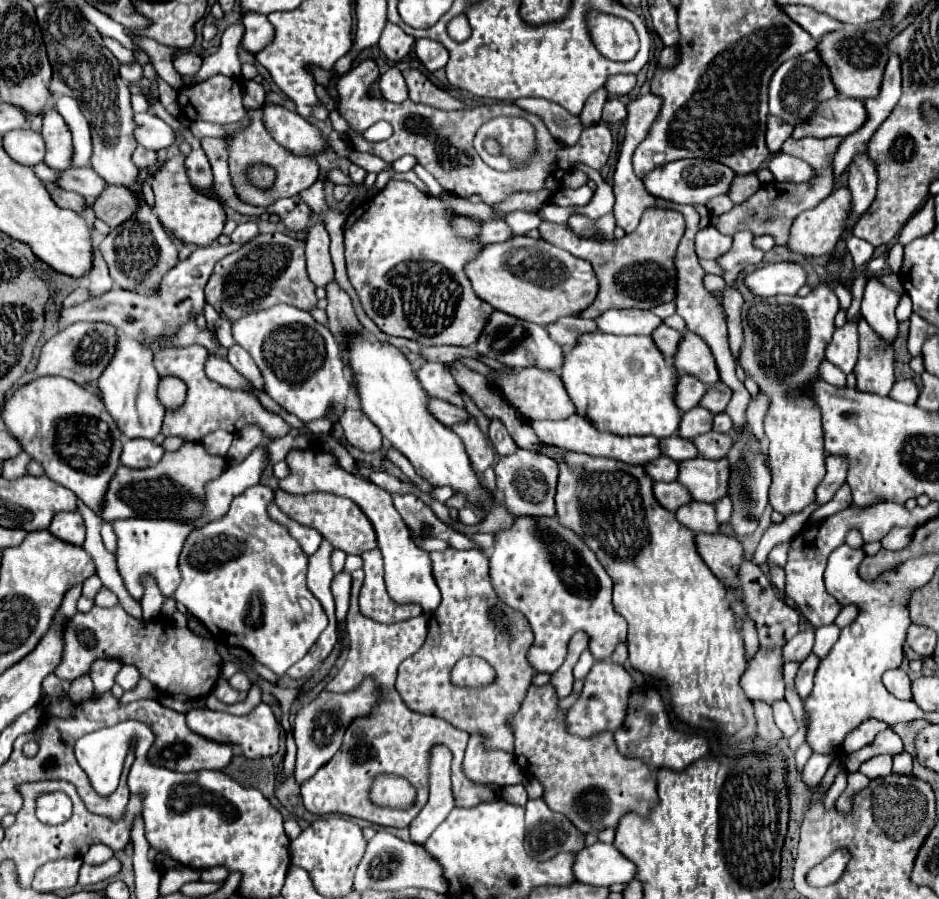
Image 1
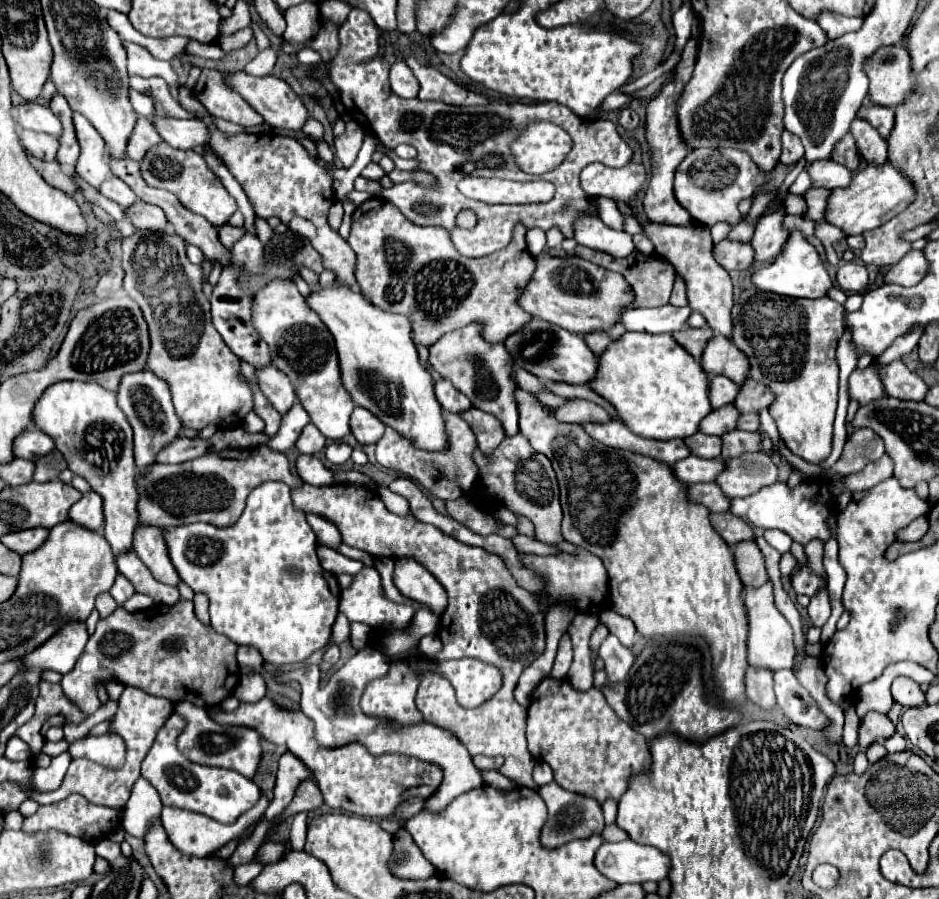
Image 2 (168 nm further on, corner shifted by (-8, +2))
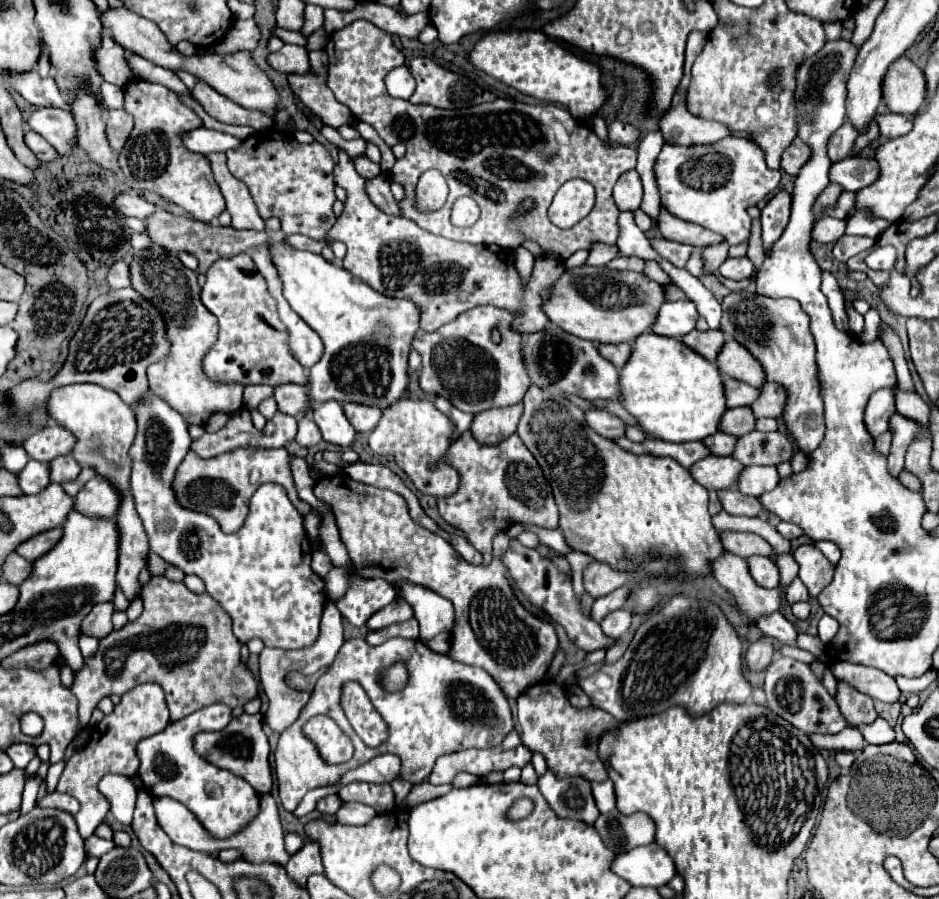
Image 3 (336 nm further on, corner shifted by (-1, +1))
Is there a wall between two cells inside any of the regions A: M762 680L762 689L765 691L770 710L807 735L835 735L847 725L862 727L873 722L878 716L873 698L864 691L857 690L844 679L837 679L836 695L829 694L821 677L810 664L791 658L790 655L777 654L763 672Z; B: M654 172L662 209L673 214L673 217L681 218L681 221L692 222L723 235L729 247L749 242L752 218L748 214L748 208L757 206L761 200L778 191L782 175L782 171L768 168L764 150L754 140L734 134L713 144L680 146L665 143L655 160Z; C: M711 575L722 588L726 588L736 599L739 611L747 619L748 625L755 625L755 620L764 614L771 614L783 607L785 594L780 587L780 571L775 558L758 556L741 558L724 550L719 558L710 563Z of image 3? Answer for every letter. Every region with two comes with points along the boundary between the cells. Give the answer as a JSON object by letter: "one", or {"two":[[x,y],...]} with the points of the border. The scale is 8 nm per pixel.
{"A":{"two":[[834,695],[838,709],[848,724]]},"B":"one","C":{"two":[[746,558],[750,575],[760,585],[767,588],[779,587]]}}

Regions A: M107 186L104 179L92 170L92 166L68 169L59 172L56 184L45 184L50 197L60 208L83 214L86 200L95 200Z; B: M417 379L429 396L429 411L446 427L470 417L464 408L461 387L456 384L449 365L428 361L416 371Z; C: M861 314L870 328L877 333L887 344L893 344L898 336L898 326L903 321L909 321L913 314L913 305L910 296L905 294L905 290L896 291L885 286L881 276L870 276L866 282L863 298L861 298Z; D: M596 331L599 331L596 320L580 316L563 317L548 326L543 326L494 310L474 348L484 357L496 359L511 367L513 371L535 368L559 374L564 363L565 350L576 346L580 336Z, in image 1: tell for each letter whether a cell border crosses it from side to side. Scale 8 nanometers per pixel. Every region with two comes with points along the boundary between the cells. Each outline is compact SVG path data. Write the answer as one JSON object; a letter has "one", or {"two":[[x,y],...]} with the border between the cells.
{"A":{"two":[[56,184],[81,194],[87,199]]},"B":{"two":[[429,398],[439,398],[463,408]]},"C":{"two":[[905,294],[894,309],[898,325]]},"D":{"two":[[545,326],[549,336],[565,349]]}}

